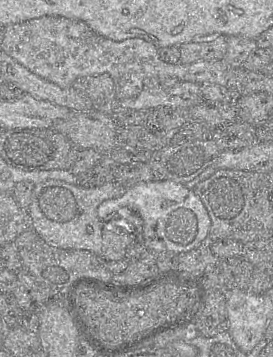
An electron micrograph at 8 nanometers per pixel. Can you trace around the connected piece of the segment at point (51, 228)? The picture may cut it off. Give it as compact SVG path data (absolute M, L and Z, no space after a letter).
M46 180L35 184L28 214L32 221L32 229L48 244L75 250L87 250L108 260L125 258L126 247L134 240L132 229L128 232L111 232L113 221L102 221L98 214L98 206L105 200L119 198L127 190L117 181L111 181L98 187L84 188L61 180Z

